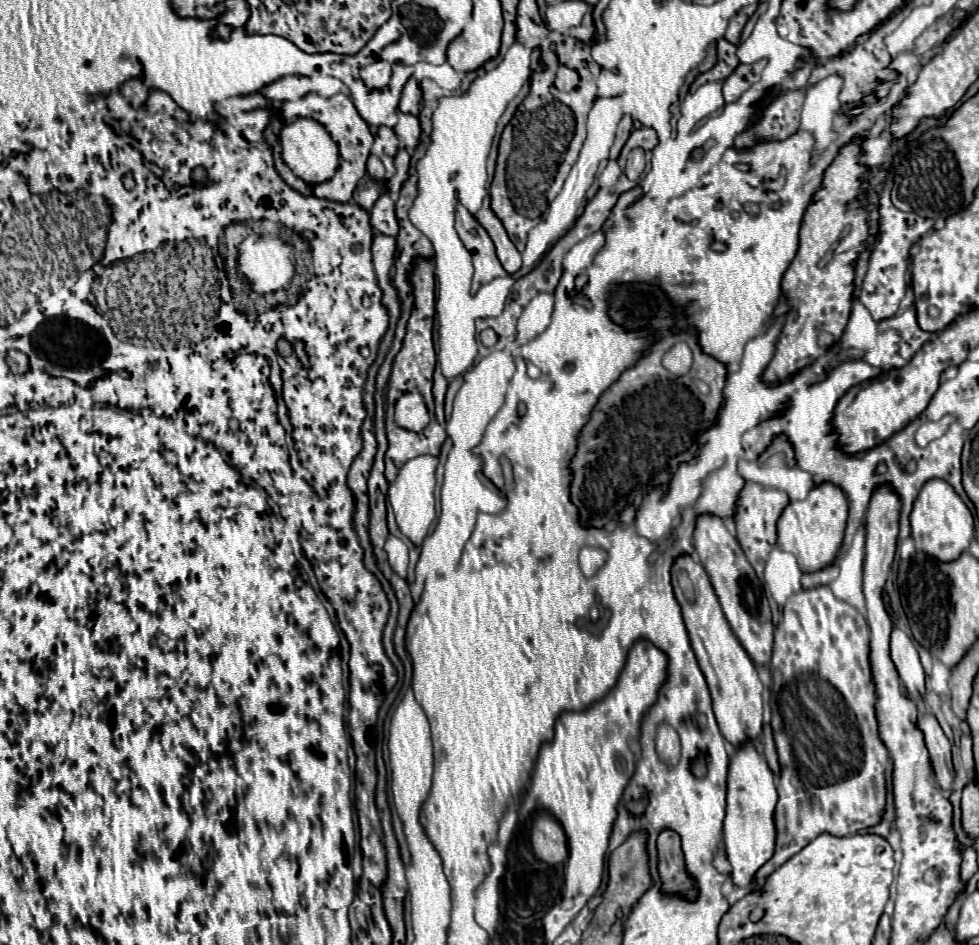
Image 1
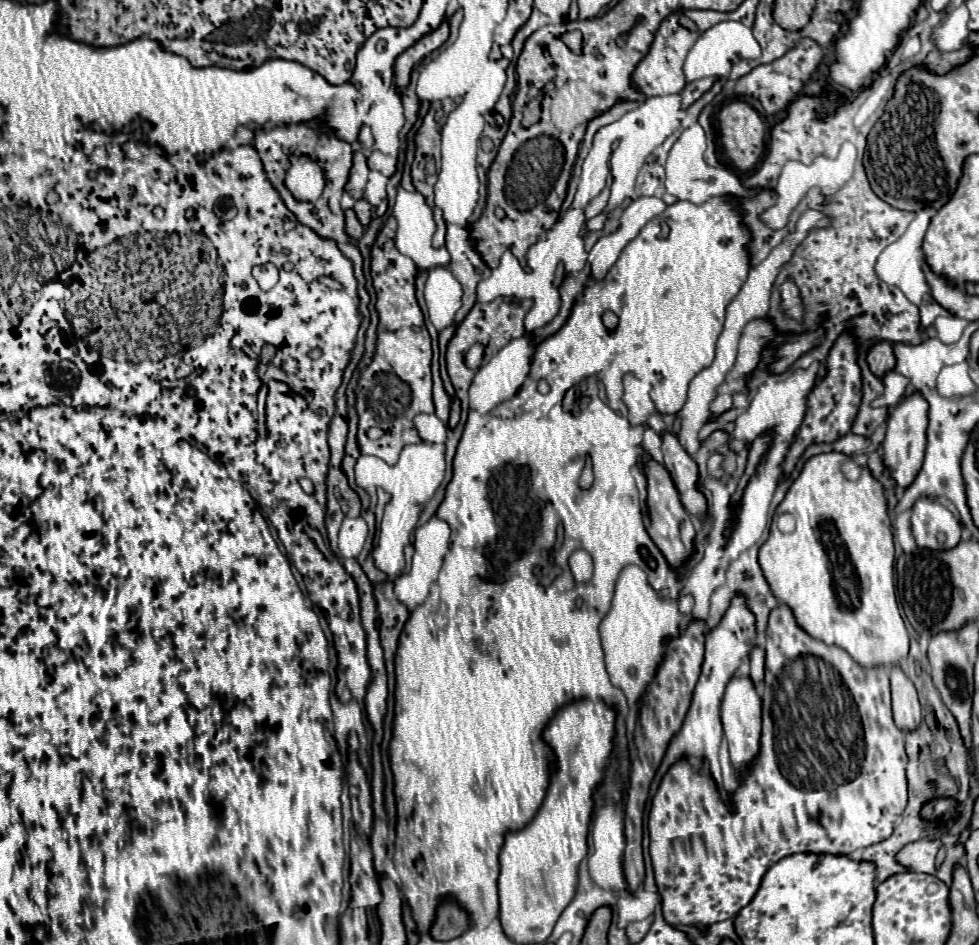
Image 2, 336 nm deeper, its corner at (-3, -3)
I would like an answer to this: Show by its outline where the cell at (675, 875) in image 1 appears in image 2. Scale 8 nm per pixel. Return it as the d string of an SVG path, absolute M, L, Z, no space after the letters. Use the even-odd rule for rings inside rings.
M779 604L771 616L767 626L767 642L765 642L765 690L763 690L763 734L761 734L761 752L755 758L751 770L747 772L747 778L743 778L741 786L737 788L733 796L733 812L731 804L727 802L727 796L721 794L715 788L715 782L707 774L695 774L687 760L679 760L671 770L663 776L661 786L652 799L649 812L649 834L651 834L652 866L655 868L655 880L657 888L661 892L661 906L663 906L663 918L671 924L709 924L733 918L741 908L745 908L755 892L759 890L763 874L779 862L781 858L795 854L795 852L825 852L825 854L851 854L857 848L867 848L873 844L879 844L881 840L887 840L893 834L897 818L907 808L907 754L903 748L903 732L895 726L891 716L891 694L889 694L889 670L883 666L875 668L863 668L859 666L843 648L839 646L827 646L821 640L811 638L793 616L793 610L787 604ZM787 666L791 668L787 670ZM799 702L805 706L805 710L799 710Z

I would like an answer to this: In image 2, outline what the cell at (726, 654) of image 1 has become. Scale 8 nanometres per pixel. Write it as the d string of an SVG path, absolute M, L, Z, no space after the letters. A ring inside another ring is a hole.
M655 460L647 462L647 506L649 506L647 532L649 532L651 540L657 544L657 548L661 550L661 554L665 556L667 564L673 570L681 568L681 564L685 564L695 552L695 548L693 548L695 528L693 528L693 522L679 500L677 488L675 488L669 472L661 464L657 464Z

